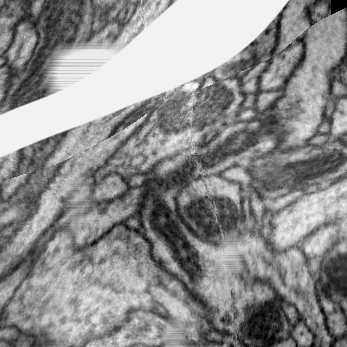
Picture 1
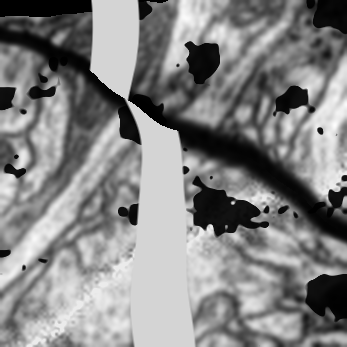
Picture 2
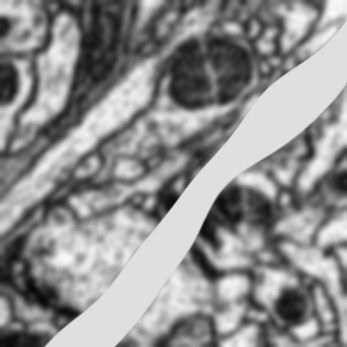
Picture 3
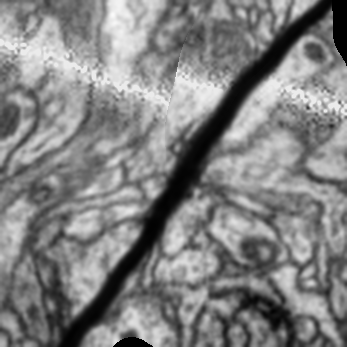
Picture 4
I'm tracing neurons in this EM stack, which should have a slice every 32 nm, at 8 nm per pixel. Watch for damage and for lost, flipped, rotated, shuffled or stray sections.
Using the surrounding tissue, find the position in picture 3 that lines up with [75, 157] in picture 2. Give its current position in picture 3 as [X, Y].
[76, 111]

